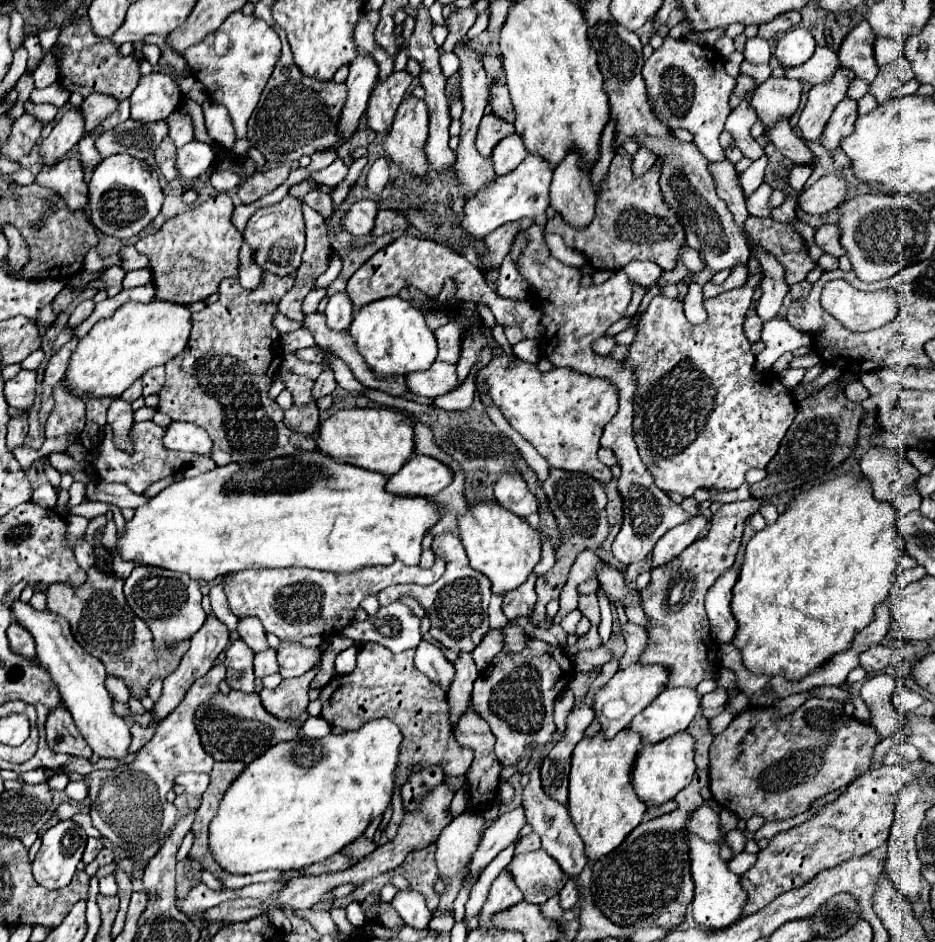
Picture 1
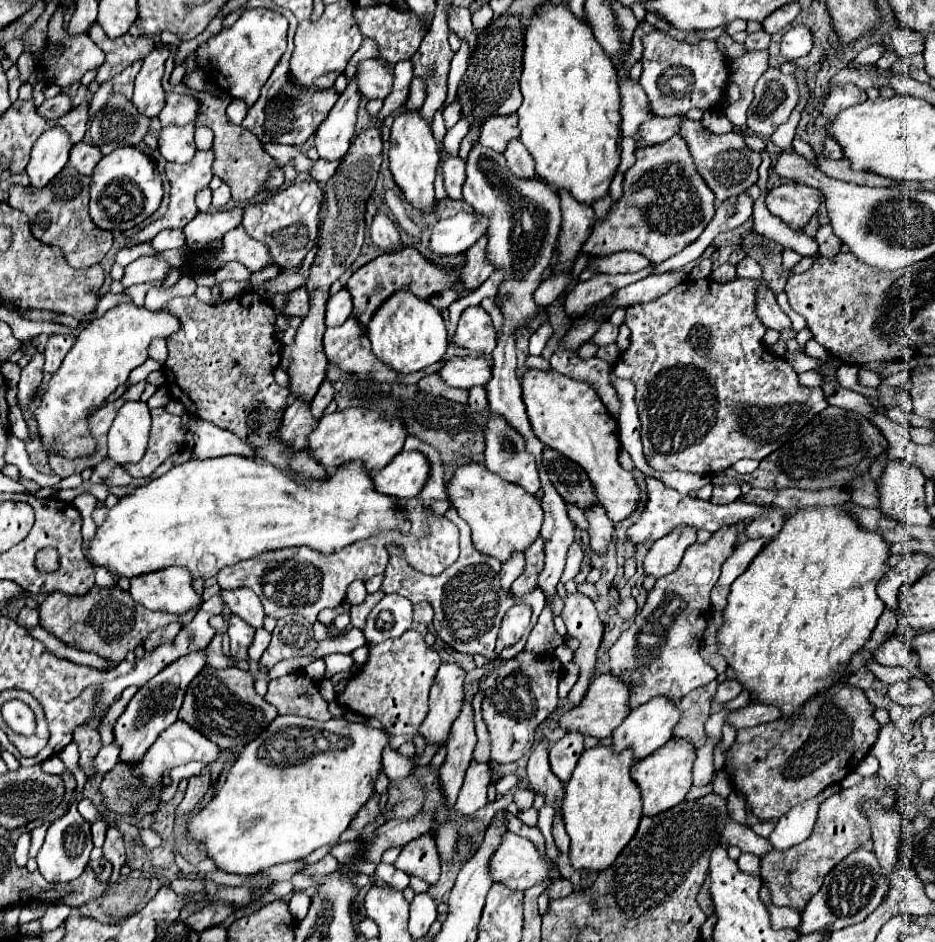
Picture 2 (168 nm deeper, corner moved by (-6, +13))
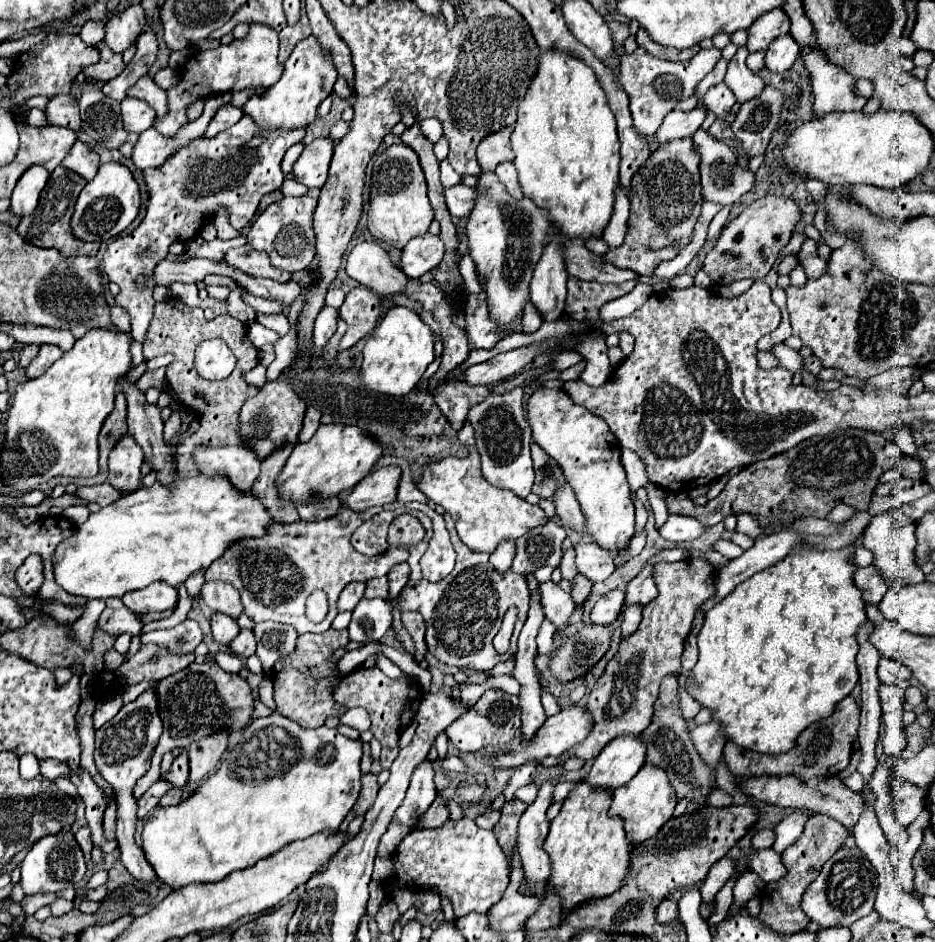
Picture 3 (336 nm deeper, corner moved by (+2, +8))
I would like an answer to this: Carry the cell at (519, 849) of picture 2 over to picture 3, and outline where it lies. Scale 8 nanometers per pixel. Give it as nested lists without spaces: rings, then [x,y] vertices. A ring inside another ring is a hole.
[[[462,818],[458,822],[444,822],[434,830],[414,830],[396,848],[394,872],[384,882],[394,888],[430,888],[446,894],[452,900],[454,916],[462,918],[468,912],[488,912],[510,884],[508,856],[500,848],[494,832],[480,830],[474,820]]]

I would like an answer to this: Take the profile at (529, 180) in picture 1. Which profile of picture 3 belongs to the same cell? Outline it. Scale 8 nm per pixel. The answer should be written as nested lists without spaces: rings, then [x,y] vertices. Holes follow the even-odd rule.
[[[430,232],[416,236],[410,240],[402,252],[402,272],[410,278],[420,278],[428,270],[436,268],[444,258],[444,242],[440,236],[432,236]]]

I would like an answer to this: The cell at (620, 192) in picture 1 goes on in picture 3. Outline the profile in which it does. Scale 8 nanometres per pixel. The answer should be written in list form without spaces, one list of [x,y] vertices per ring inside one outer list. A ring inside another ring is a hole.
[[[690,138],[672,140],[660,144],[656,152],[642,164],[642,168],[634,174],[630,184],[630,216],[626,222],[626,238],[618,248],[610,248],[602,258],[620,268],[630,268],[640,276],[652,276],[654,268],[662,260],[672,260],[682,252],[686,244],[690,244],[694,226],[702,208],[700,194],[700,176],[698,176],[698,156],[694,156],[694,148]],[[656,236],[670,236],[674,244],[662,250],[650,250],[648,244]]]

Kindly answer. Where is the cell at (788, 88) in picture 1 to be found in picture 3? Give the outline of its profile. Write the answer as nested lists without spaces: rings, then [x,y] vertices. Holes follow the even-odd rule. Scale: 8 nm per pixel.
[[[766,86],[760,96],[742,104],[732,124],[732,132],[742,142],[744,152],[756,156],[768,148],[770,136],[782,114],[782,106],[784,94],[774,86]]]

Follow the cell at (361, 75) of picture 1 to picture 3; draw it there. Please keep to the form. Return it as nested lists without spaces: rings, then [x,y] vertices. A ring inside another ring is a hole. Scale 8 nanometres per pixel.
[[[316,138],[310,142],[302,156],[294,164],[294,178],[308,188],[322,188],[328,176],[328,166],[334,154],[334,142],[330,138]]]

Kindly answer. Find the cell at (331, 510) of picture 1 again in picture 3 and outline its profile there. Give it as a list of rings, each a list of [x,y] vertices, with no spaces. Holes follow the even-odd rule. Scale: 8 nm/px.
[[[178,472],[172,474],[174,482],[154,482],[150,488],[134,490],[120,496],[116,502],[104,506],[100,512],[80,524],[68,540],[58,544],[54,554],[54,578],[70,594],[84,598],[110,598],[124,596],[130,590],[140,590],[156,580],[172,586],[184,584],[194,572],[206,570],[212,562],[224,556],[224,552],[242,538],[262,538],[270,526],[276,524],[268,508],[250,492],[238,490],[226,476],[198,474],[182,478]]]

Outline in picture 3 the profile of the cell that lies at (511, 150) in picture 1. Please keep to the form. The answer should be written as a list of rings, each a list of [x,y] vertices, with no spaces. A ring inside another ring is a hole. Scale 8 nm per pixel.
[[[512,162],[498,164],[498,168],[494,172],[498,174],[498,178],[502,178],[502,184],[506,186],[506,190],[512,196],[522,196],[522,190],[520,190],[520,184],[518,184],[518,172],[516,172]]]

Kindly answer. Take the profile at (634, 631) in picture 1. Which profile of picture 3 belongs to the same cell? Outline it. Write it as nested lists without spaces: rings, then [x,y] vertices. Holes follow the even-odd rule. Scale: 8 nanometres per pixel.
[[[620,590],[608,592],[606,596],[602,596],[594,604],[592,614],[590,614],[592,622],[594,624],[604,624],[604,626],[612,624],[620,616],[620,612],[622,612],[622,604],[624,604],[624,592],[620,592]]]

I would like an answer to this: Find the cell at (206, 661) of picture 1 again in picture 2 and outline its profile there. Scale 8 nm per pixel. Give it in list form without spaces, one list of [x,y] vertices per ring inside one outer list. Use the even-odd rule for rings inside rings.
[[[194,651],[164,667],[156,677],[150,679],[150,683],[142,685],[136,691],[136,695],[132,697],[132,701],[128,703],[128,707],[124,709],[124,713],[118,717],[114,725],[114,743],[120,747],[120,755],[118,755],[120,763],[134,765],[142,761],[142,755],[146,755],[146,747],[150,747],[150,743],[154,743],[154,739],[158,739],[158,735],[178,719],[178,711],[186,687],[202,671],[204,665],[206,665],[204,651]]]

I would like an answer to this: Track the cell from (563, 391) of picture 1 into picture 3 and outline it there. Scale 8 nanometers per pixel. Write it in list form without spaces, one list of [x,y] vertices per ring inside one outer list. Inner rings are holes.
[[[538,386],[534,390],[534,394],[528,398],[526,420],[532,428],[532,440],[562,466],[566,482],[574,488],[576,498],[578,498],[582,510],[586,512],[588,534],[594,538],[594,542],[606,550],[612,550],[612,552],[626,548],[628,540],[634,534],[634,504],[630,498],[632,488],[626,480],[626,472],[620,462],[618,440],[610,432],[608,424],[600,416],[594,416],[586,408],[578,406],[564,390],[548,390],[544,386]]]

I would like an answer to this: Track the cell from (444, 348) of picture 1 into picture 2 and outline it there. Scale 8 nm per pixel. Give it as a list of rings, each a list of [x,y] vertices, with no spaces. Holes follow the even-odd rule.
[[[482,307],[464,309],[454,335],[454,345],[472,349],[476,353],[486,353],[486,355],[494,351],[496,329],[492,325],[490,315]]]

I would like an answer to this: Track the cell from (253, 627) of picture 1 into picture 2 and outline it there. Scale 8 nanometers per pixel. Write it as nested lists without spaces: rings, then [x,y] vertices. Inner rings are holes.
[[[240,587],[240,589],[222,589],[220,591],[226,607],[242,617],[246,623],[250,623],[252,627],[260,629],[262,627],[262,619],[264,619],[264,607],[258,599],[258,595],[254,595],[254,591],[250,591],[248,587]]]

